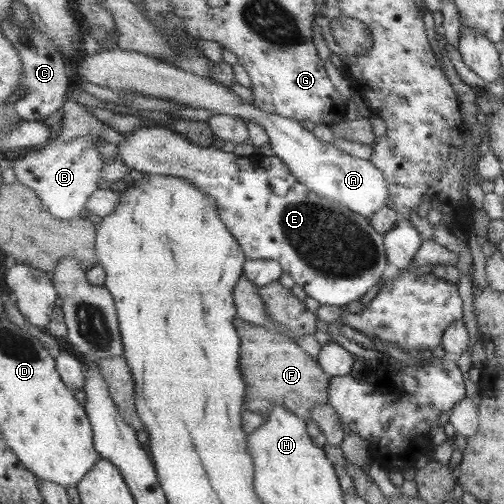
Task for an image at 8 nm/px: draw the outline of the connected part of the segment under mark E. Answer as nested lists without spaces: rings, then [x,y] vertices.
[[[144,124],[124,133],[117,152],[117,159],[131,170],[147,175],[173,175],[196,184],[219,205],[223,222],[242,244],[248,260],[280,262],[282,269],[301,286],[306,295],[320,304],[345,307],[355,300],[359,301],[382,281],[389,263],[384,234],[374,229],[368,217],[353,212],[343,203],[328,199],[299,182],[287,163],[275,155],[253,154],[243,157],[213,147],[199,148],[183,135],[171,131],[171,128],[154,124]]]

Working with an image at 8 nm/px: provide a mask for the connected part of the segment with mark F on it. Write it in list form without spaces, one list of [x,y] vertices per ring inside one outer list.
[[[239,316],[234,323],[242,337],[240,364],[247,385],[245,409],[268,416],[272,406],[278,404],[307,422],[314,406],[330,401],[332,377],[323,370],[319,361],[291,337],[265,326],[251,324]]]

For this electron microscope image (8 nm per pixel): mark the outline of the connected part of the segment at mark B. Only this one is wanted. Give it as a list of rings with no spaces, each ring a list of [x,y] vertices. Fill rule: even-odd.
[[[84,136],[71,142],[57,142],[44,146],[41,150],[29,151],[24,157],[10,163],[16,179],[39,195],[53,216],[72,221],[87,209],[90,196],[99,190],[97,180],[101,178],[101,168],[107,163],[95,148],[99,141],[93,136]]]

